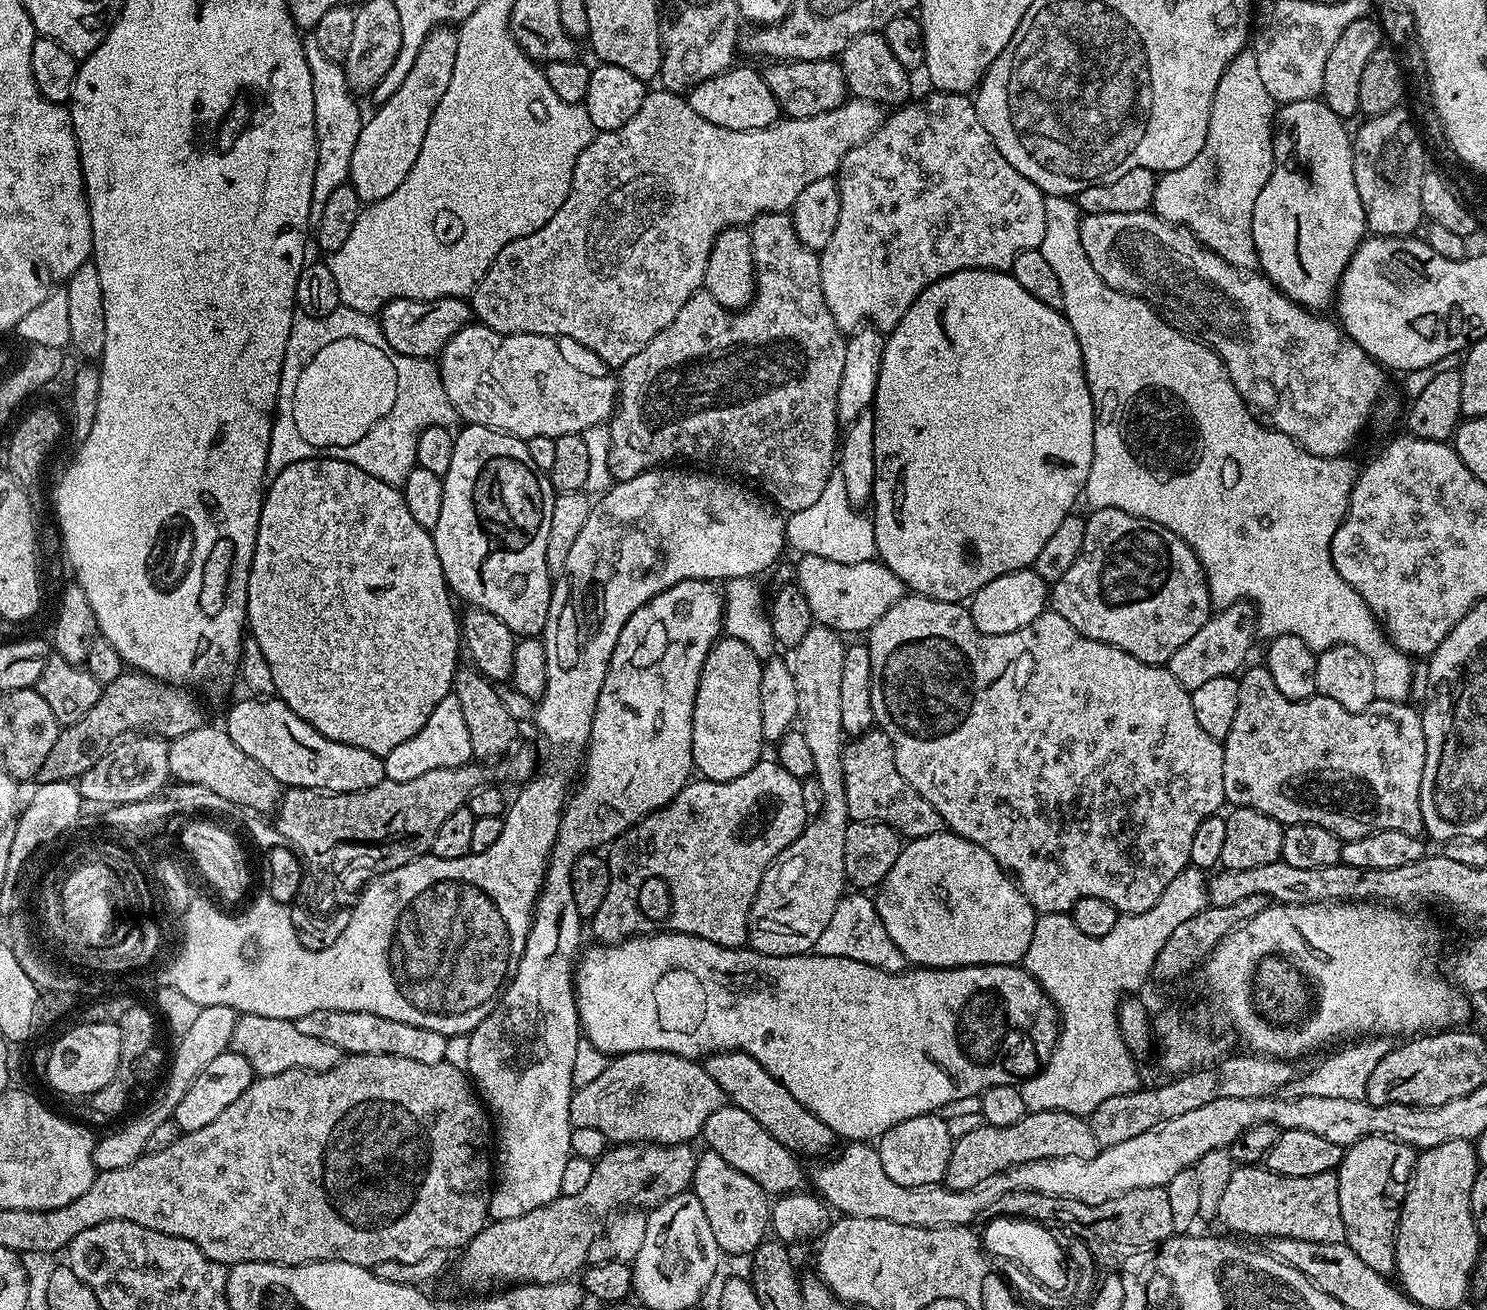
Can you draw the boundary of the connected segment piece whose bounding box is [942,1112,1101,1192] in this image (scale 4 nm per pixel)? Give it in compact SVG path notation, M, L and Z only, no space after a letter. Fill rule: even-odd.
M1029 1112L1018 1122L1014 1122L1014 1126L990 1126L981 1123L978 1130L962 1134L962 1138L953 1143L950 1166L946 1166L942 1184L951 1192L961 1192L978 1186L982 1178L1006 1172L1019 1164L1050 1158L1089 1160L1097 1156L1100 1150L1098 1138L1094 1138L1094 1130L1090 1130L1085 1117L1069 1112Z

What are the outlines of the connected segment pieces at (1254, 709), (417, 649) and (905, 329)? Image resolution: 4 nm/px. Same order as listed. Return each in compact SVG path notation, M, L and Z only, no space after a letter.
M1267 667L1243 669L1239 677L1238 710L1234 713L1234 722L1230 726L1230 734L1223 740L1224 761L1222 762L1222 786L1224 799L1229 805L1237 808L1253 808L1270 818L1274 818L1282 825L1313 824L1322 826L1322 830L1330 830L1342 842L1366 838L1366 834L1374 834L1378 830L1402 830L1411 836L1420 836L1424 832L1424 819L1420 805L1420 791L1422 790L1422 766L1426 766L1426 734L1424 733L1424 718L1419 711L1411 708L1411 703L1386 702L1373 700L1366 710L1351 712L1342 710L1338 702L1330 702L1330 698L1319 694L1309 700L1291 700L1286 698L1274 686L1274 678L1270 678Z
M323 458L294 462L271 477L264 494L250 566L246 628L251 639L262 646L262 654L266 654L270 674L274 674L276 696L290 706L298 718L310 722L318 734L346 746L370 750L370 754L383 758L394 750L394 746L402 746L406 738L414 738L414 734L426 726L426 718L434 714L434 706L452 692L452 681L458 667L456 659L462 656L460 622L458 612L452 609L451 599L453 597L442 574L442 562L438 562L438 550L434 550L431 531L414 522L404 501L404 493L397 485L382 482L374 478L374 474L366 474L366 470L358 470L358 466L350 462Z
M971 268L955 272L949 276L944 276L938 282L934 282L906 310L902 322L887 333L884 342L884 353L882 354L882 366L878 374L875 401L871 405L870 411L874 418L874 486L872 487L872 499L870 501L870 519L874 538L876 539L876 555L880 563L889 568L894 575L903 582L905 589L911 590L918 596L929 596L935 600L954 600L957 602L967 601L979 588L986 586L986 582L994 582L994 578L1002 578L1002 574L1017 572L1023 568L1032 568L1035 565L1038 553L1042 546L1046 546L1062 518L1073 515L1076 499L1079 501L1084 494L1086 478L1090 478L1090 462L1094 462L1094 422L1096 421L1096 411L1092 395L1088 389L1088 379L1084 373L1084 359L1082 350L1078 346L1078 338L1070 326L1070 322L1065 318L1063 311L1058 308L1046 306L1046 302L1038 302L1038 298L1032 297L1027 290L1022 290L1018 282L1007 271L994 272L991 268Z

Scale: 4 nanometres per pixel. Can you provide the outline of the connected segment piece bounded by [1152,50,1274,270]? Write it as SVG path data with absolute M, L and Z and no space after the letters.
M1251 50L1239 52L1226 66L1218 90L1214 90L1210 126L1198 158L1178 170L1163 173L1157 179L1153 211L1168 223L1182 224L1190 229L1202 244L1218 252L1229 264L1235 264L1241 270L1247 269L1247 264L1253 263L1256 251L1252 241L1254 202L1258 194L1262 194L1262 186L1266 186L1274 164L1273 135L1274 102L1270 94L1266 94L1266 85L1258 71L1258 58L1254 58Z

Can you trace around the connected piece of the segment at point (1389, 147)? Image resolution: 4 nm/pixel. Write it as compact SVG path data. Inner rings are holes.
M1404 106L1367 117L1363 122L1352 136L1352 161L1354 186L1358 186L1358 198L1362 198L1367 227L1377 236L1411 237L1420 220L1425 219L1422 210L1425 141L1414 123L1413 113Z

